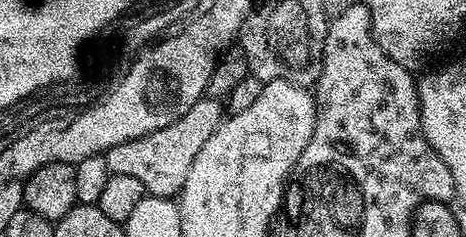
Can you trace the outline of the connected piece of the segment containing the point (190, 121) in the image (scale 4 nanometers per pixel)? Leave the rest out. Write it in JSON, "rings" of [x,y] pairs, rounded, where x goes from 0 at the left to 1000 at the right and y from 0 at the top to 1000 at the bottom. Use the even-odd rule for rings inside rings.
{"rings":[[[451,418],[425,422],[421,447],[403,464],[403,481],[378,498],[378,515],[343,549],[326,549],[290,591],[258,599],[258,616],[240,616],[240,633],[223,646],[236,738],[283,734],[283,751],[294,751],[309,781],[315,819],[380,831],[391,806],[395,768],[403,768],[403,717],[412,717],[412,684],[421,684],[421,650],[429,650],[438,599],[455,582],[455,565],[481,502],[479,426]]]}

